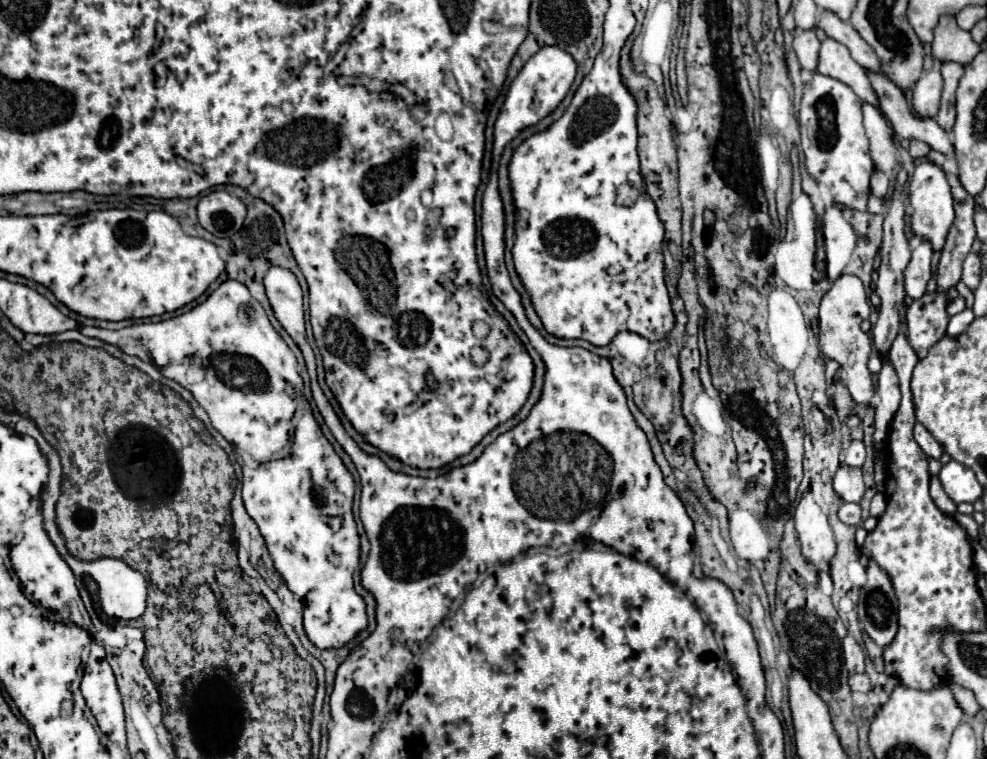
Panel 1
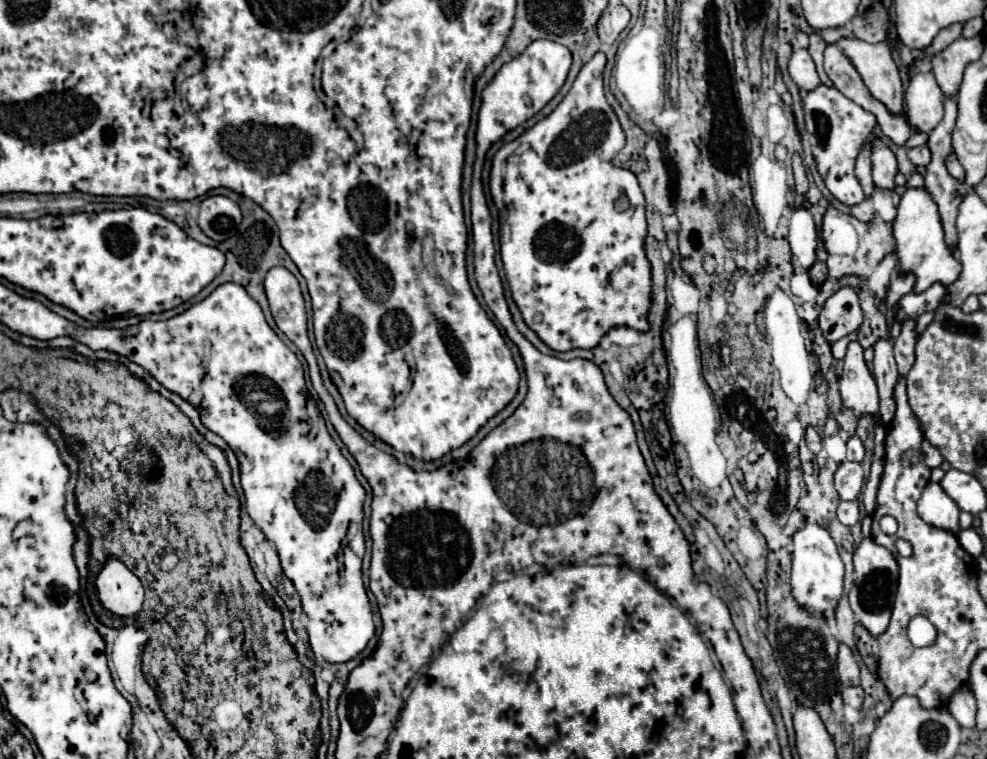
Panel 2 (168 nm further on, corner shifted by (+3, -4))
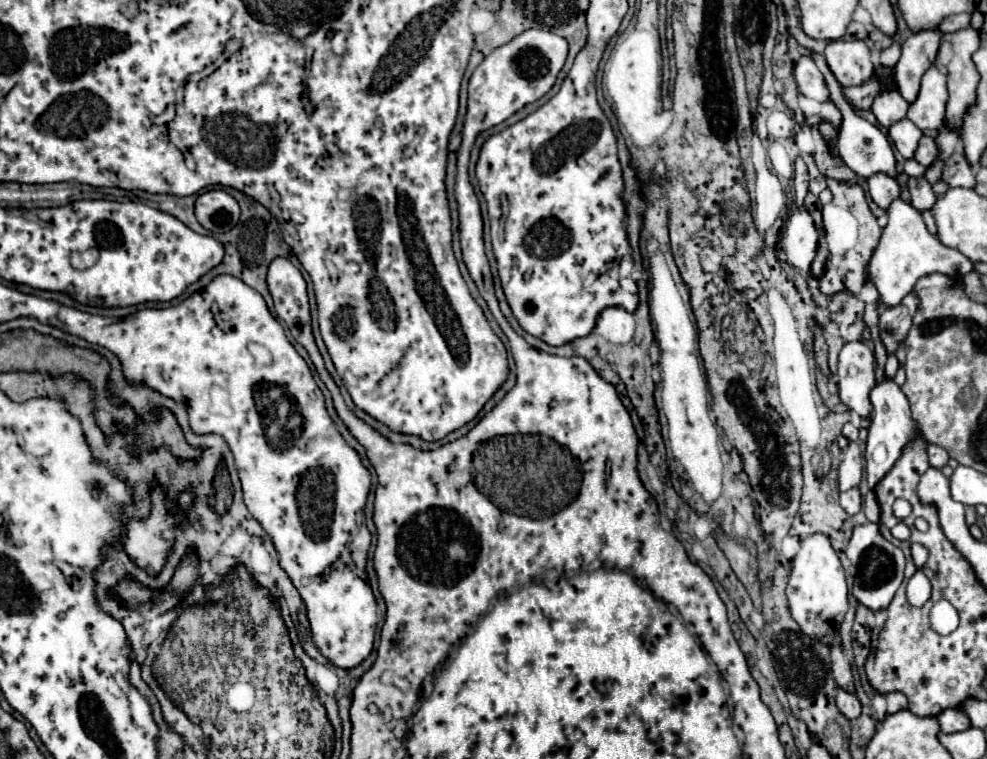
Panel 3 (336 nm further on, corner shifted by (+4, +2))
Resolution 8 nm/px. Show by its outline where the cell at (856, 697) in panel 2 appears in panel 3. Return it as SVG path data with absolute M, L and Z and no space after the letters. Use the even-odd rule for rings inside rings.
M838 689L838 693L836 693L836 707L850 721L856 719L860 715L860 709L862 709L860 701L856 699L856 695L848 693L848 691L842 691L842 689Z

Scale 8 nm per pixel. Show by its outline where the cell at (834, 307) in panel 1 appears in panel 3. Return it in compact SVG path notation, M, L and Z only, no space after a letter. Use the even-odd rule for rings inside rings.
M852 341L842 347L838 357L838 379L842 403L860 417L870 417L870 391L876 385L876 379L874 351L866 343Z

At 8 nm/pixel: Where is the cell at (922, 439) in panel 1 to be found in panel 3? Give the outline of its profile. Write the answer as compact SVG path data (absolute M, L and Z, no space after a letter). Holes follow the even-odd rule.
M928 445L928 461L930 461L930 465L932 467L936 467L936 469L942 469L946 463L948 463L948 453L942 449L942 447L938 447L938 445Z

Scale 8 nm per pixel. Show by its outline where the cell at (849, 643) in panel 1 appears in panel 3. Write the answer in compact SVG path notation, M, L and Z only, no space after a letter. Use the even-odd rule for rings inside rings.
M832 645L832 677L836 681L836 685L844 691L854 693L854 677L852 677L852 669L848 659L844 657L844 651L840 645Z

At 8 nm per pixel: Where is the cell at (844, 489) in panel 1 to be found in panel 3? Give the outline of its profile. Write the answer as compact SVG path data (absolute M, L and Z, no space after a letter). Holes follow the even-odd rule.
M852 441L844 449L844 459L840 463L838 475L840 475L840 491L848 491L860 483L860 479L862 479L862 453L860 453L860 447L856 441Z

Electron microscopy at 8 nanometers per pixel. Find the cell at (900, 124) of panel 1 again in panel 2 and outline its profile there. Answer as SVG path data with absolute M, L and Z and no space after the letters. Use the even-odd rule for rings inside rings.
M951 153L951 155L947 155L947 159L945 159L945 165L947 165L947 171L955 177L955 179L959 179L959 181L963 181L963 177L965 177L965 171L963 171L963 167L959 165L959 161L957 161L957 157Z

